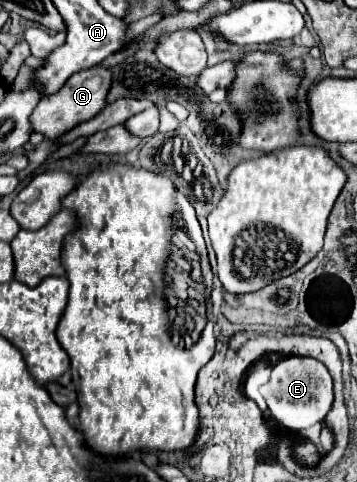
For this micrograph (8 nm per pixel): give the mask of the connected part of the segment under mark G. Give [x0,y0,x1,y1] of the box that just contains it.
[31,66,111,140]

